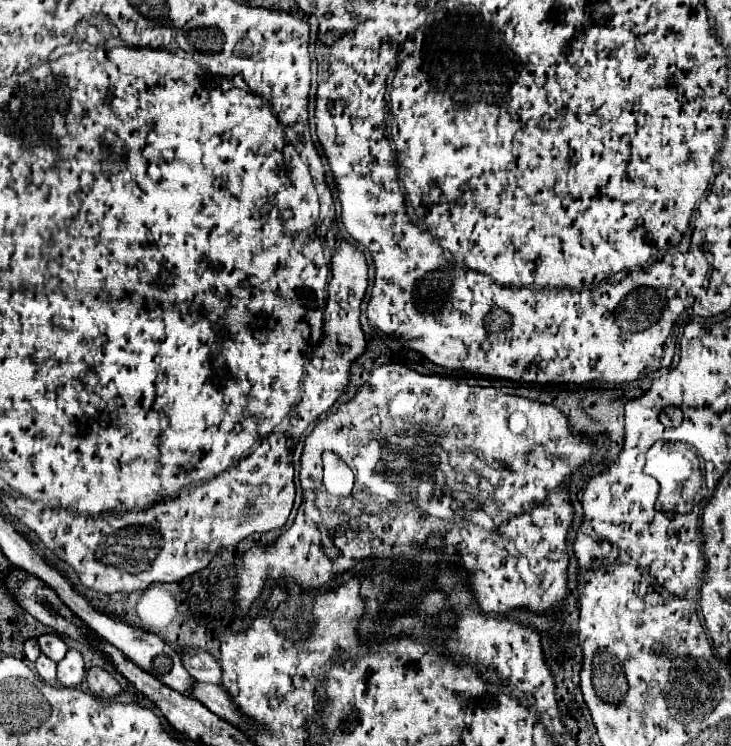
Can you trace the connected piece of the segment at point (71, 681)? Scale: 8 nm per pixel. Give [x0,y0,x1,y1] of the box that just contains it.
[58,650,84,688]

